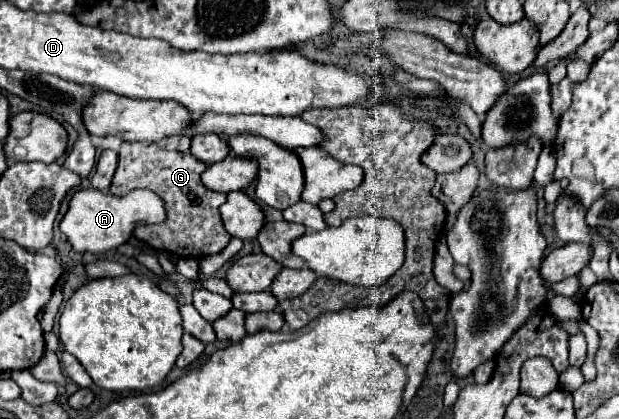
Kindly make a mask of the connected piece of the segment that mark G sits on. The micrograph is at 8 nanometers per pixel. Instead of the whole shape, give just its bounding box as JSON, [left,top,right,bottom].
[109,143,231,257]

